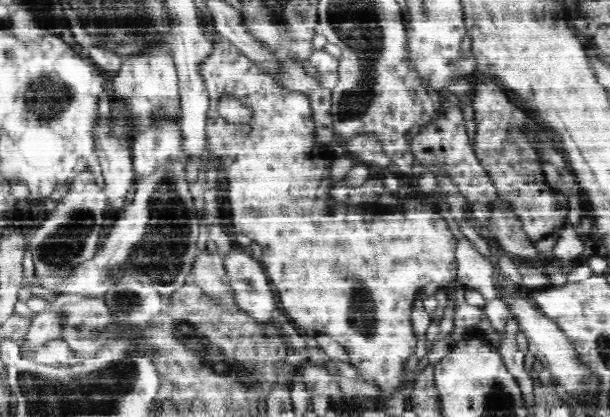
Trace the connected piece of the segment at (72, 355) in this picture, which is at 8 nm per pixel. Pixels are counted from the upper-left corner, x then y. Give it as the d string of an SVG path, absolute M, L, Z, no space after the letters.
M24 335L18 341L18 348L19 357L41 365L71 364L71 362L79 362L83 357L80 353L77 354L62 336L31 343Z

